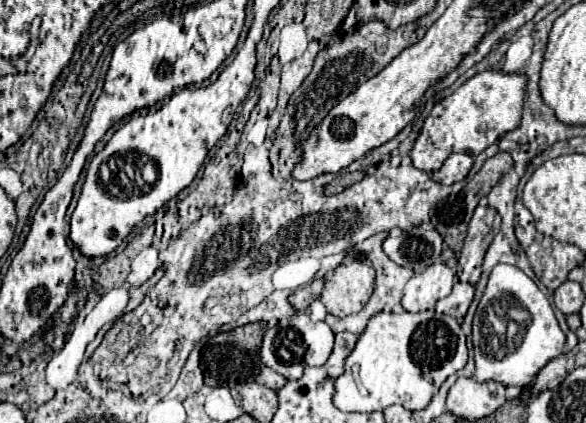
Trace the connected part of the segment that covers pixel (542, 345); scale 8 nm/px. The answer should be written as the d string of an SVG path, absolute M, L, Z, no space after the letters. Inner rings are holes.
M497 264L489 276L485 294L477 306L475 318L473 318L473 350L475 350L475 380L477 382L499 382L503 386L529 386L539 370L553 358L563 354L565 346L565 334L557 324L557 318L553 314L553 308L547 300L547 296L539 290L539 286L519 268L513 264ZM511 294L523 308L531 314L531 324L517 348L511 352L505 350L501 344L501 336L505 336L505 320L503 320L503 308L501 300L503 296Z

